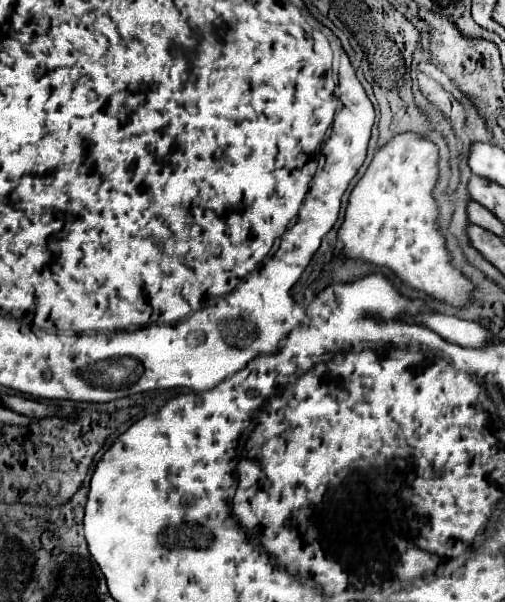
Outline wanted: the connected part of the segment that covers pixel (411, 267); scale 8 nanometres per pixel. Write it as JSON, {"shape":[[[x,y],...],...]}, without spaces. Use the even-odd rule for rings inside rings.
{"shape":[[[401,133],[381,147],[351,191],[339,241],[347,257],[389,267],[407,285],[463,307],[471,301],[473,285],[451,265],[445,239],[437,231],[439,211],[431,195],[437,181],[437,157],[437,147],[415,133]]]}

